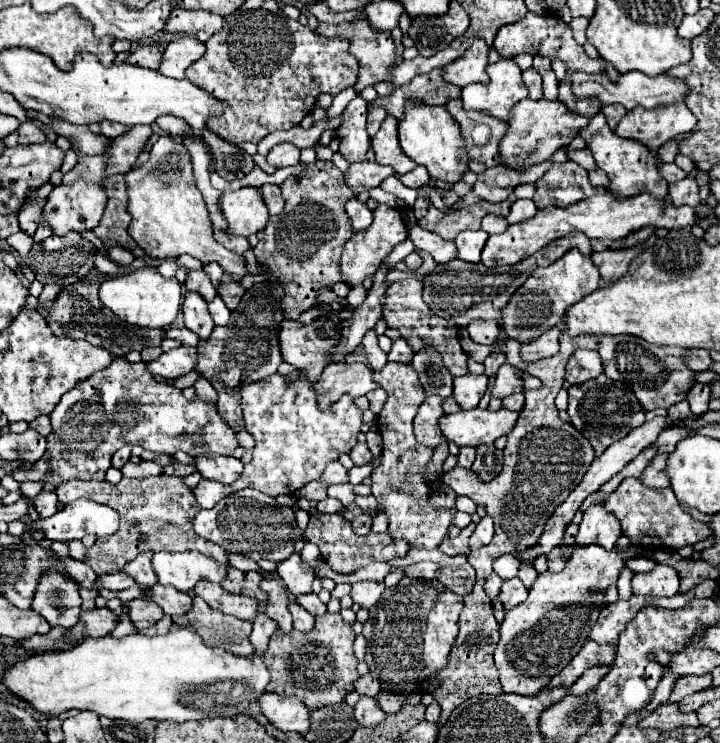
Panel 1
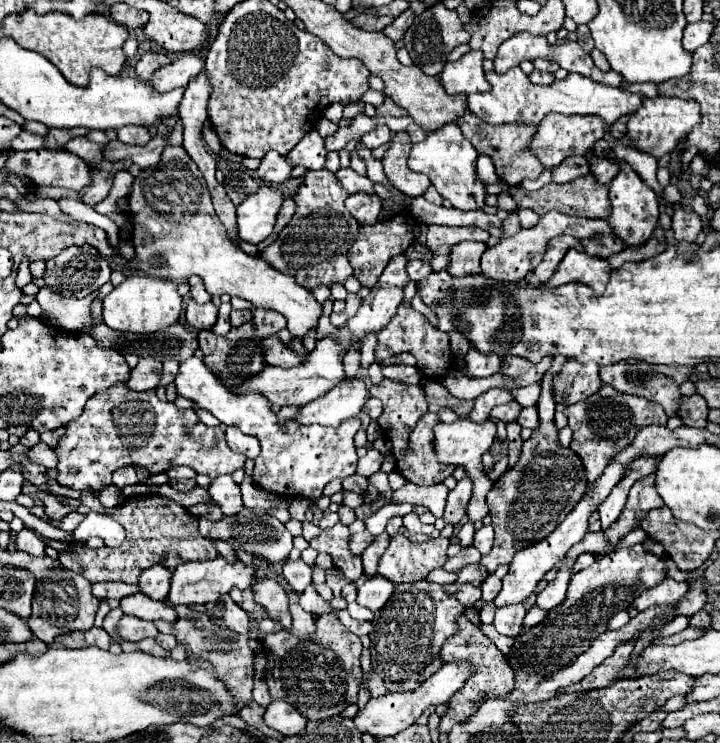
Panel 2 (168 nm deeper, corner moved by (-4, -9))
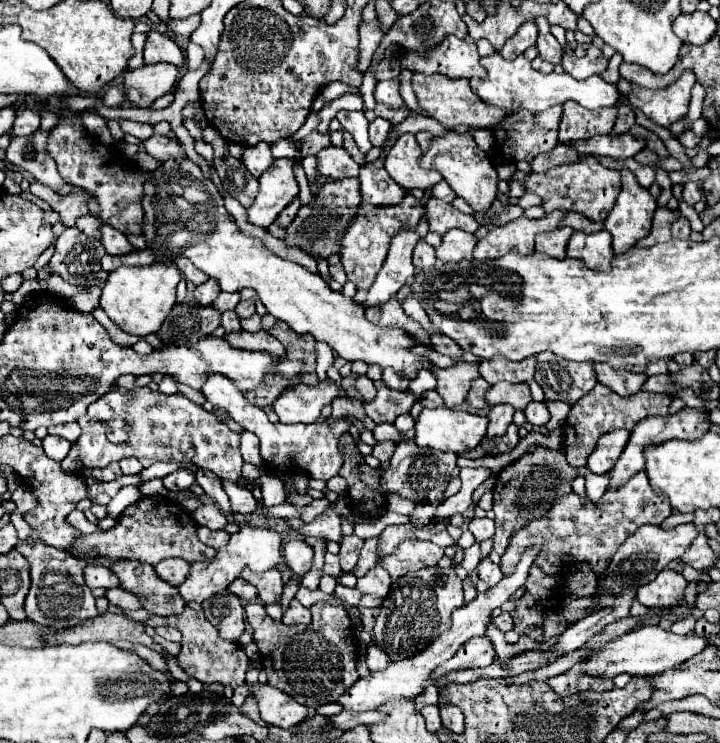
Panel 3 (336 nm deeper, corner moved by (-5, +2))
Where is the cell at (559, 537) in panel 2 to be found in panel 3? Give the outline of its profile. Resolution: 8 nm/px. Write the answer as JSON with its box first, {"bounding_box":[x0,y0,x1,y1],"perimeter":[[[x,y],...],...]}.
{"bounding_box":[336,547,538,711],"perimeter":[[[530,547],[526,549],[526,553],[522,555],[518,567],[516,567],[516,573],[510,575],[510,577],[504,577],[496,587],[488,589],[486,593],[478,593],[476,599],[472,599],[470,603],[464,603],[462,607],[458,607],[454,613],[452,613],[452,627],[442,633],[438,639],[434,639],[426,649],[422,649],[420,653],[416,653],[414,657],[406,657],[402,661],[390,661],[388,667],[384,671],[376,671],[376,673],[370,673],[368,677],[360,677],[350,689],[346,689],[346,693],[342,693],[342,697],[338,697],[336,703],[340,703],[344,709],[348,711],[370,711],[370,709],[376,709],[380,707],[384,701],[388,699],[398,699],[398,697],[406,697],[406,699],[414,699],[418,697],[422,691],[424,691],[424,683],[428,681],[428,677],[432,675],[432,671],[442,665],[444,661],[448,661],[450,657],[456,655],[456,651],[472,637],[478,637],[478,635],[484,635],[486,633],[486,625],[490,621],[490,615],[496,607],[500,607],[504,601],[510,599],[510,595],[520,589],[524,583],[526,583],[526,577],[528,577],[528,571],[530,571],[530,565],[534,561],[538,553],[538,547]]]}

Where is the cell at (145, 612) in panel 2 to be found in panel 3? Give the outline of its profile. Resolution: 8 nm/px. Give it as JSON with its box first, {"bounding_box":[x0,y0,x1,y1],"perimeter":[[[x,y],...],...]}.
{"bounding_box":[104,587,142,611],"perimeter":[[[118,587],[108,589],[104,597],[106,597],[112,605],[118,605],[120,609],[130,609],[130,611],[132,611],[132,609],[140,609],[140,607],[142,607],[132,593],[126,593],[124,589],[118,589]]]}

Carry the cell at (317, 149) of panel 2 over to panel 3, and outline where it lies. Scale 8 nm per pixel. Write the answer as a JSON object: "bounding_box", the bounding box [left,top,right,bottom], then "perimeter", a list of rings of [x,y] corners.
{"bounding_box":[270,139,298,159],"perimeter":[[[280,139],[278,143],[274,141],[270,147],[272,147],[272,157],[274,157],[274,159],[280,159],[280,157],[290,157],[290,159],[292,159],[292,157],[298,157],[298,147],[296,147],[296,143],[290,141],[290,139],[286,139],[286,141]]]}

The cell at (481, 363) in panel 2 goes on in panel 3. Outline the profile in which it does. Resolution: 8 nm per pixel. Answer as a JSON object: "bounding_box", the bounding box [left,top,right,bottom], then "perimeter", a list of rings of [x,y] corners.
{"bounding_box":[436,363,478,409],"perimeter":[[[456,363],[450,369],[436,369],[436,391],[444,399],[448,409],[454,409],[464,403],[470,383],[478,375],[478,365],[474,363]]]}

